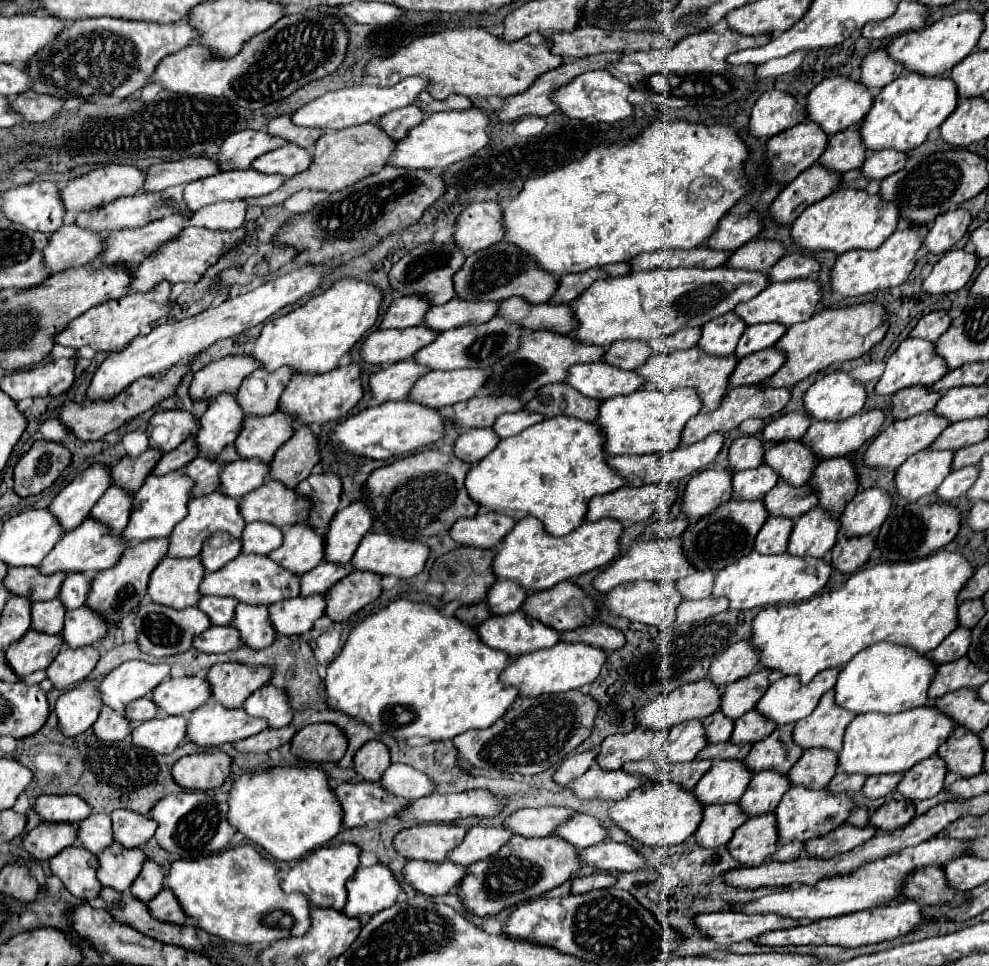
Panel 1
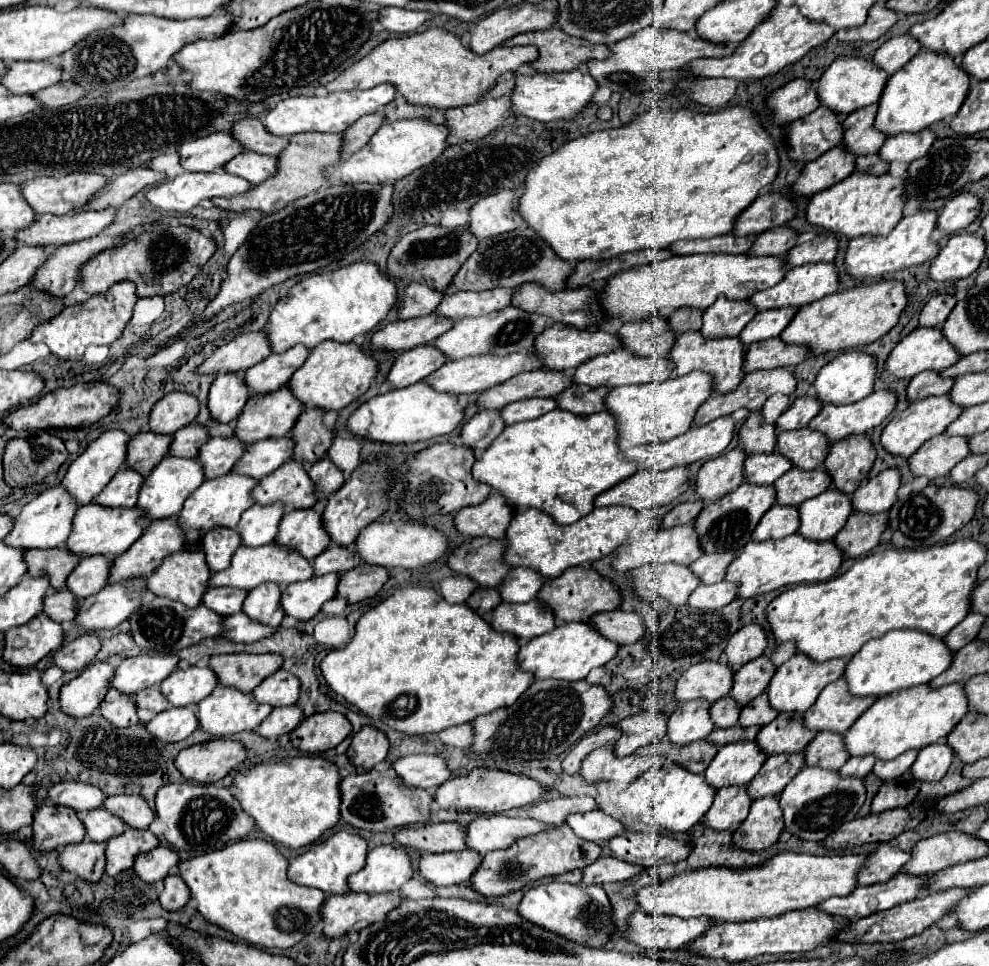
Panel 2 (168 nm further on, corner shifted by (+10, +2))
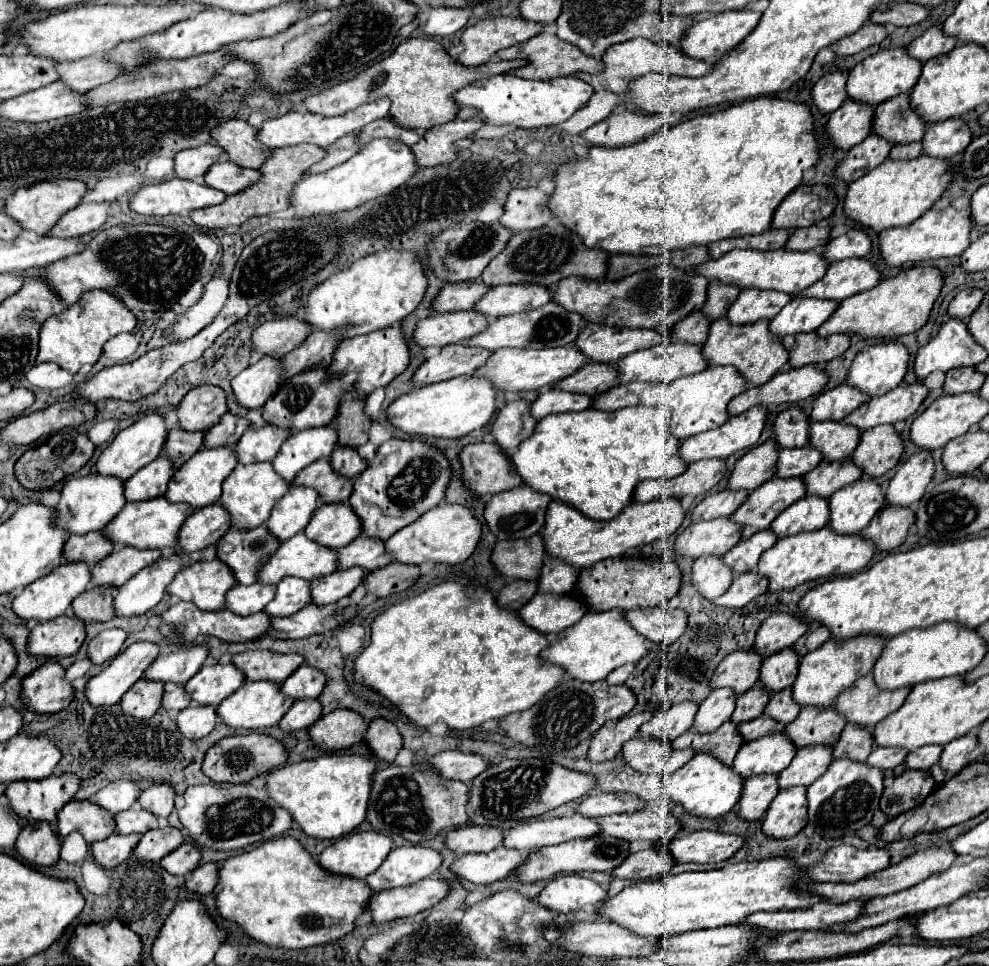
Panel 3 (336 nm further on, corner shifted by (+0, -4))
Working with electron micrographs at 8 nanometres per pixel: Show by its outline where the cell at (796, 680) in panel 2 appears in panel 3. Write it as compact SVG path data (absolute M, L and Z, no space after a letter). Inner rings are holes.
M856 636L846 644L838 644L838 640L830 638L818 650L808 652L800 662L800 672L794 682L794 700L800 706L832 706L840 692L850 688L858 678L866 676L870 668L874 668L874 660L878 660L878 656L882 654L884 642L886 640L882 640L880 636Z

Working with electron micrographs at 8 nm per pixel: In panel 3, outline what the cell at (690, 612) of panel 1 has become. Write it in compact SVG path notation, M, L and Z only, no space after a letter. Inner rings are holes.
M744 572L744 574L736 574L732 586L714 600L714 604L718 606L726 606L726 608L742 608L744 604L748 604L750 600L754 600L756 596L764 594L768 590L768 580L766 576L758 574L758 572Z

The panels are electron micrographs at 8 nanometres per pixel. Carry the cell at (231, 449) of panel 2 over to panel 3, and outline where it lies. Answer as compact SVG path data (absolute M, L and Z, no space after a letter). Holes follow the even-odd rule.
M270 424L262 428L250 428L240 442L236 444L236 452L240 458L240 464L252 464L252 462L264 462L272 460L278 454L278 448L292 436L292 430L274 428Z

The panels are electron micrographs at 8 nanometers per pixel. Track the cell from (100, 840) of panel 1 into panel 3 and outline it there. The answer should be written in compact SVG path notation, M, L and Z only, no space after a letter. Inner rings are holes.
M136 804L136 808L116 814L116 828L122 834L134 834L134 832L144 834L144 832L158 828L158 826L160 826L158 816L154 816L152 812L144 812L144 808L138 804Z

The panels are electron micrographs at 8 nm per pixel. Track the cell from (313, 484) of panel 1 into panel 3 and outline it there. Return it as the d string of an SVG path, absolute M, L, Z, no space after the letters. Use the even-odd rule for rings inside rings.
M338 446L332 452L330 460L332 460L334 470L340 472L340 474L344 474L344 476L348 476L348 478L358 476L368 466L366 460L358 454L358 450L350 448L350 446Z

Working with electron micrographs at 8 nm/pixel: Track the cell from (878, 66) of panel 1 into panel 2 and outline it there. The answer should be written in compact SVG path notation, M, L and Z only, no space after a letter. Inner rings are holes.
M894 36L890 40L886 40L872 56L874 66L878 66L880 70L884 70L888 76L892 76L894 72L898 72L916 52L920 50L918 42L910 36Z

